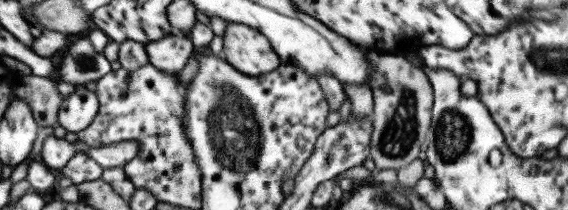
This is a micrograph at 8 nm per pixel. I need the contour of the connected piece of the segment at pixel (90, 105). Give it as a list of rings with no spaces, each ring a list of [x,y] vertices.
[[[80,85],[73,93],[64,97],[64,104],[60,108],[59,125],[66,131],[79,133],[88,129],[99,114],[99,98],[96,92],[88,90],[84,85]]]

